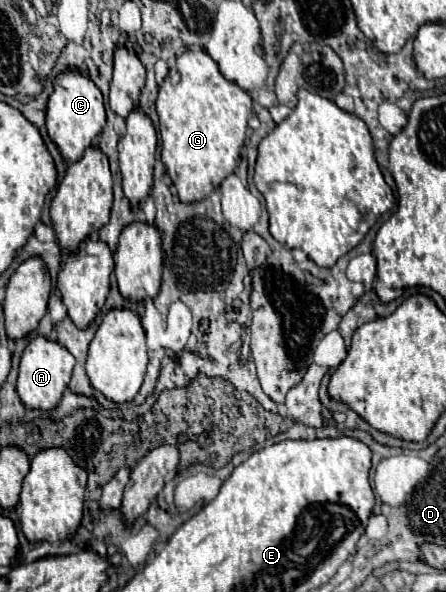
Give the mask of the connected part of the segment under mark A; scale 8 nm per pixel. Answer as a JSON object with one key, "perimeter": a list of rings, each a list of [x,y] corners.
{"perimeter":[[[37,334],[33,340],[29,340],[29,344],[25,346],[23,356],[21,356],[19,382],[17,382],[17,392],[19,392],[19,398],[23,400],[23,404],[27,404],[31,408],[41,408],[41,410],[55,408],[57,402],[61,400],[63,390],[69,384],[73,366],[75,366],[75,358],[61,342],[41,336],[41,334]]]}

